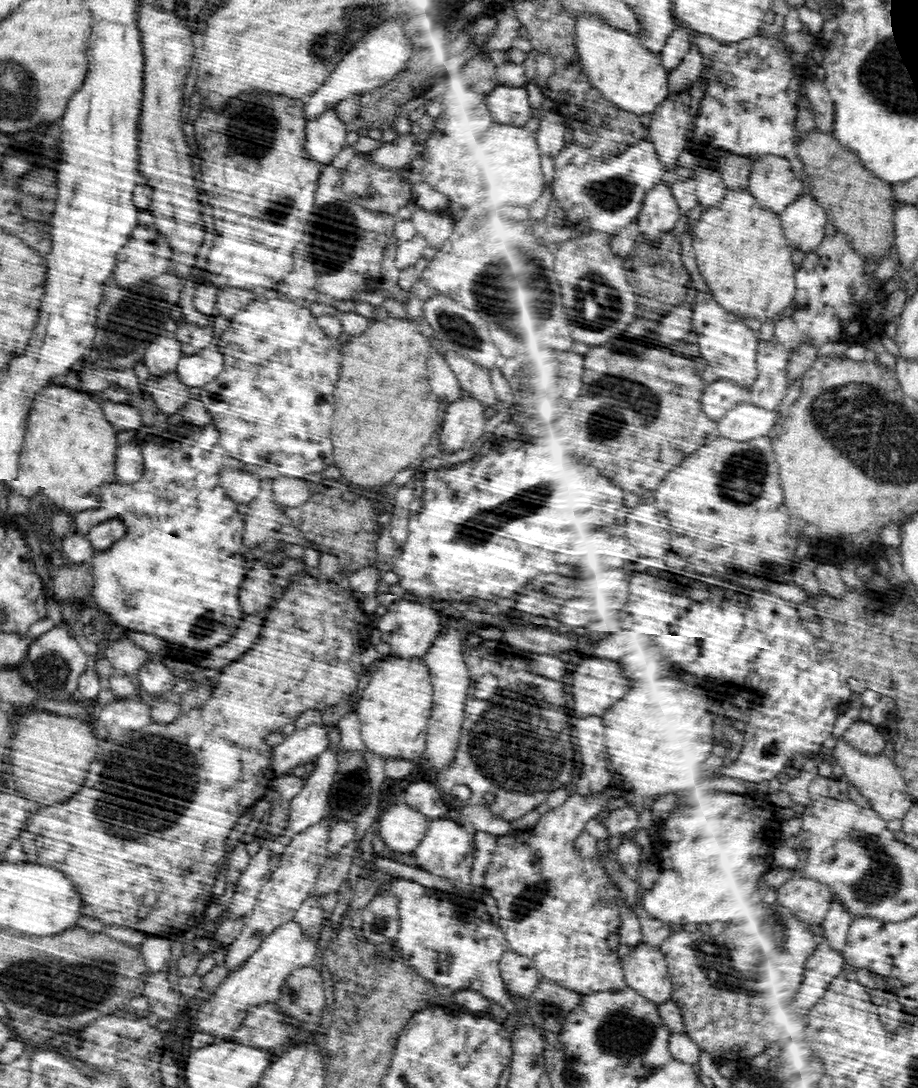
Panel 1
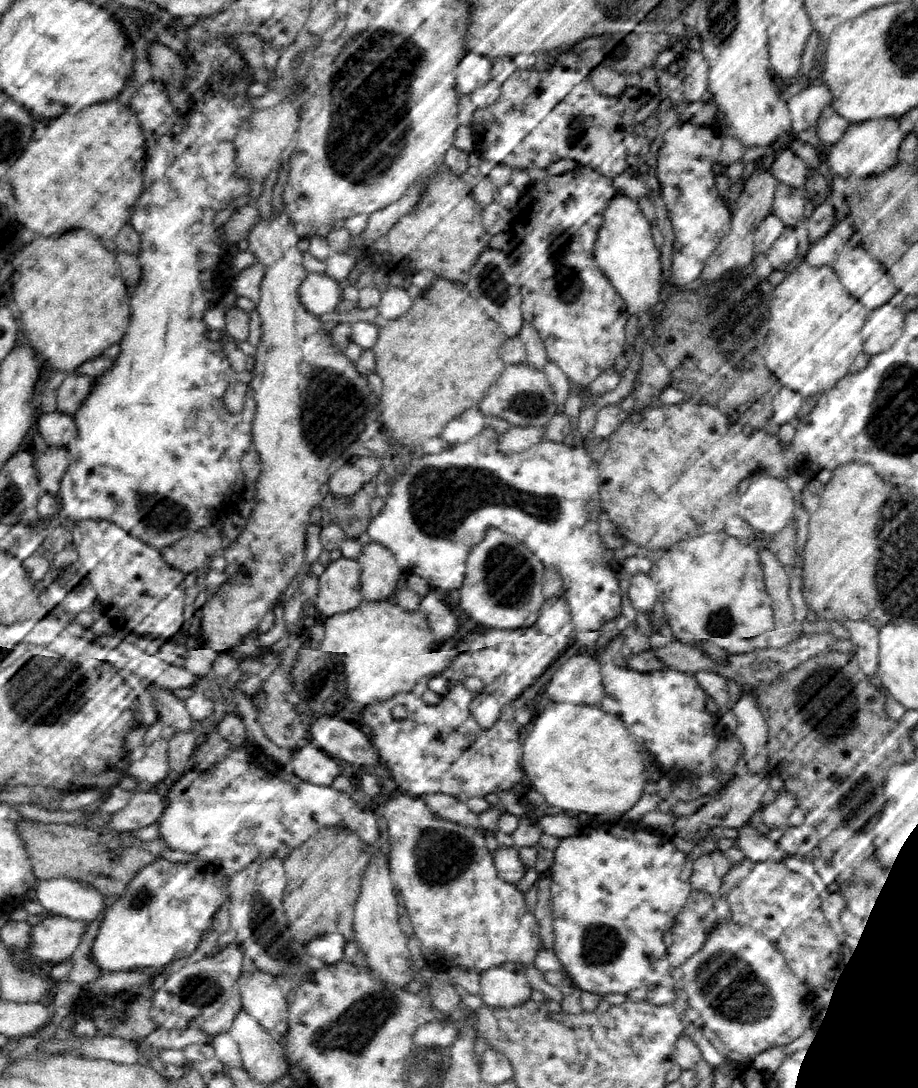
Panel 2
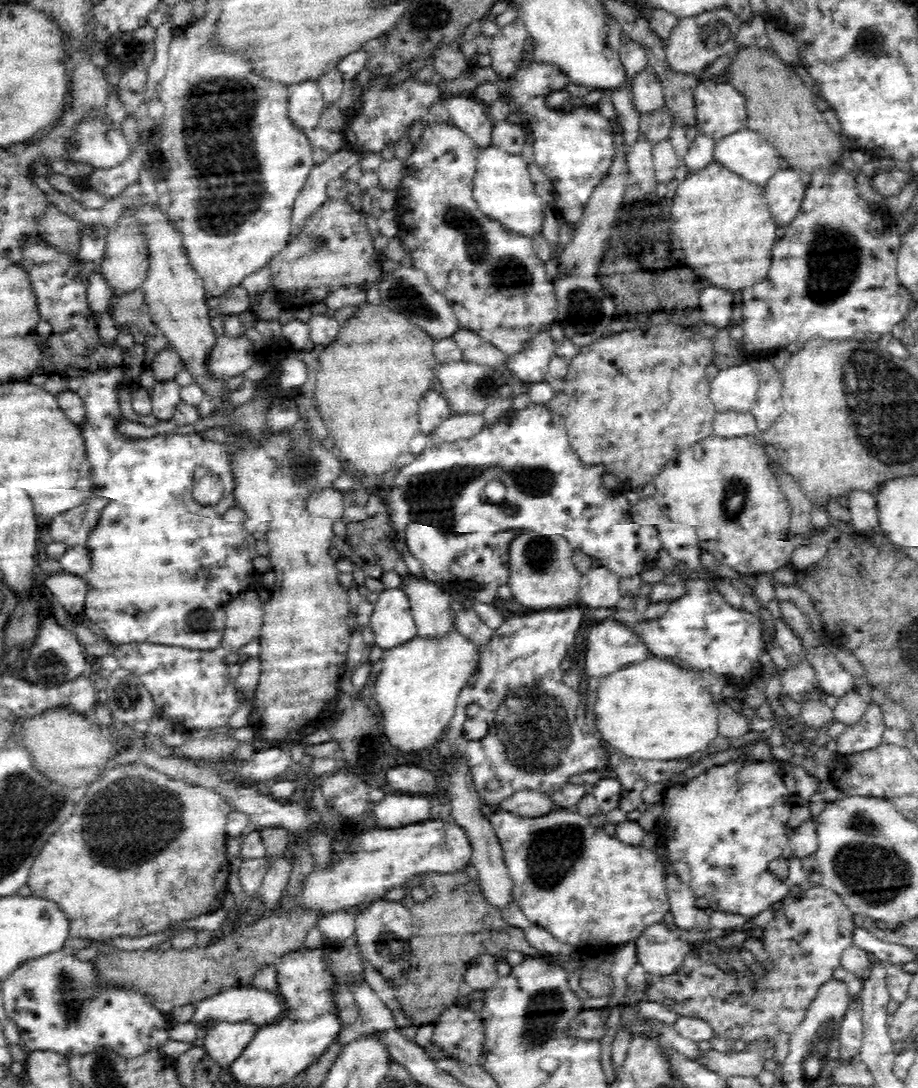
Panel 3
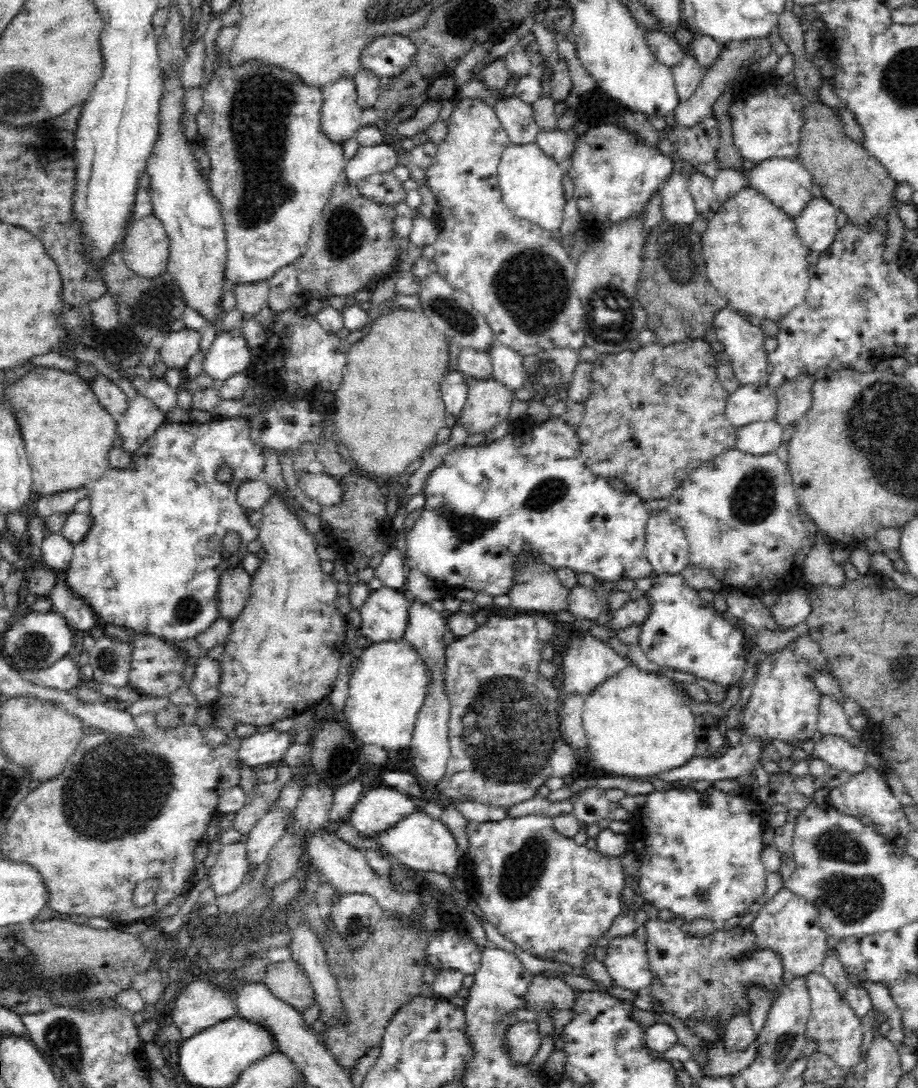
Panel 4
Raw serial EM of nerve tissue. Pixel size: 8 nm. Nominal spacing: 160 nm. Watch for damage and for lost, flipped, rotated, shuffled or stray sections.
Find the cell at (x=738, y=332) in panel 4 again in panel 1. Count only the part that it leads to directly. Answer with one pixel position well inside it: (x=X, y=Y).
(x=728, y=344)

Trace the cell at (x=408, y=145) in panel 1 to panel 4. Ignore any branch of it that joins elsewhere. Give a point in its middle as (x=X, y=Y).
(x=368, y=160)

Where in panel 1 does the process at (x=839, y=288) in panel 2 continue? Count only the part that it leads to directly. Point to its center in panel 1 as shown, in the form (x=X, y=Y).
(x=740, y=247)

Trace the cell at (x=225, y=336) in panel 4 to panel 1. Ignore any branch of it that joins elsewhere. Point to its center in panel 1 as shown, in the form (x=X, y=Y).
(x=196, y=372)

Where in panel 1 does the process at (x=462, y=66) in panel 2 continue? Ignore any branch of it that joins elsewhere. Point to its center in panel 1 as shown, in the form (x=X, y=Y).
(x=325, y=137)

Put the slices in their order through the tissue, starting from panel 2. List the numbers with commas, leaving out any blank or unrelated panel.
2, 3, 4, 1

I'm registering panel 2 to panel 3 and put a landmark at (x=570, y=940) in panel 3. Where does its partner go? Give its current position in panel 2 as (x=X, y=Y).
(x=429, y=949)

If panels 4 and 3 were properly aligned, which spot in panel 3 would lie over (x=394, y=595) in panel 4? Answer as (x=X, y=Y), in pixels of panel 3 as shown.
(x=408, y=600)

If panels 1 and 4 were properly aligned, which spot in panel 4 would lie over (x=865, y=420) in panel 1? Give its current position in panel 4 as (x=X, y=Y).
(x=881, y=431)

